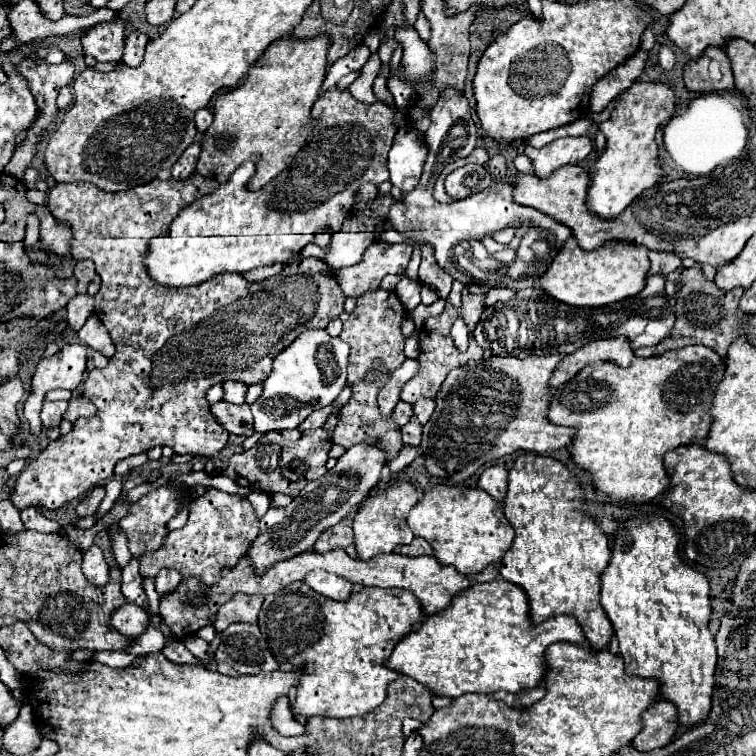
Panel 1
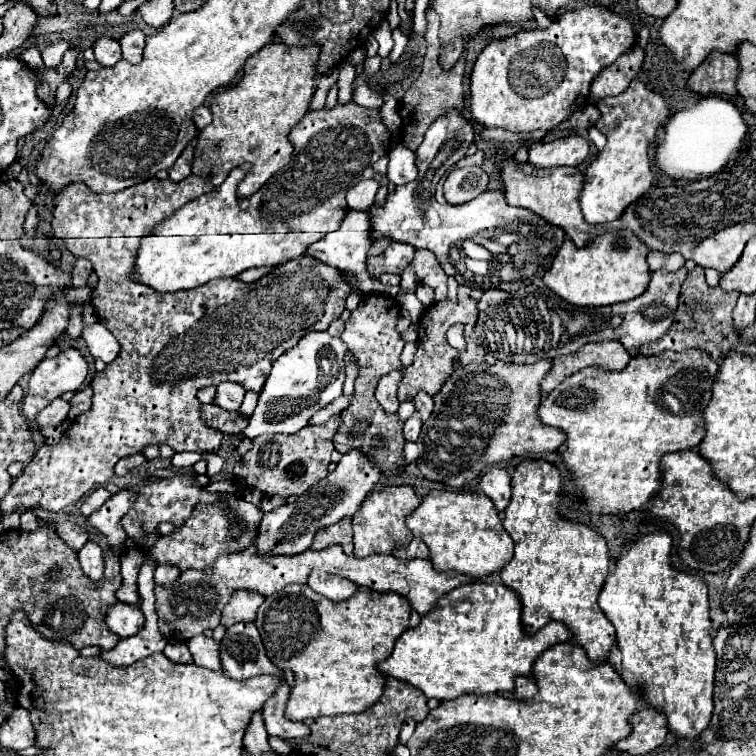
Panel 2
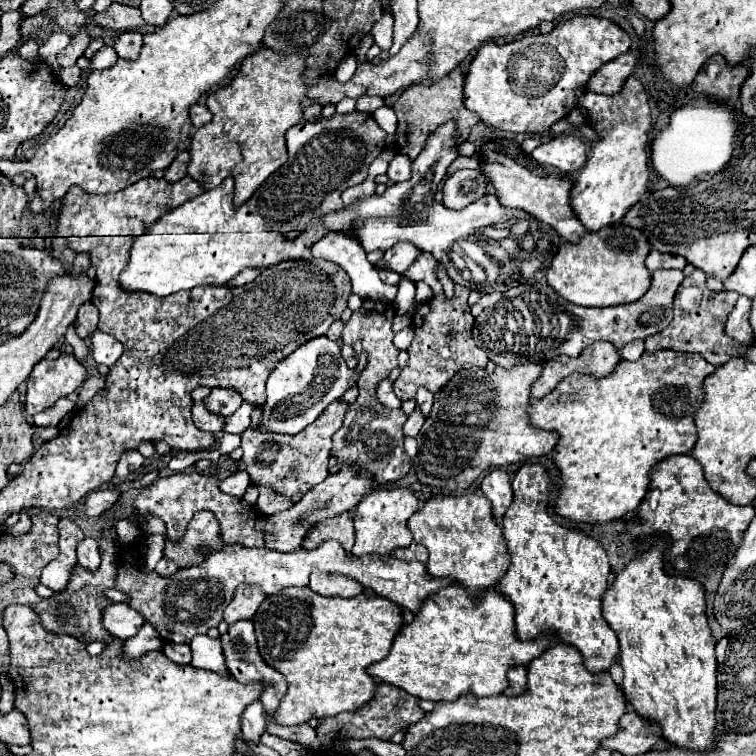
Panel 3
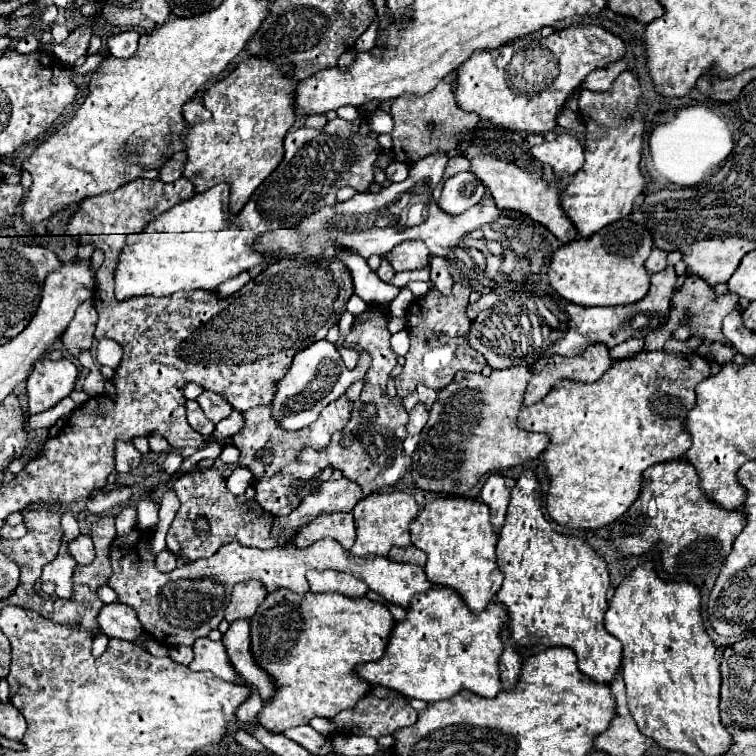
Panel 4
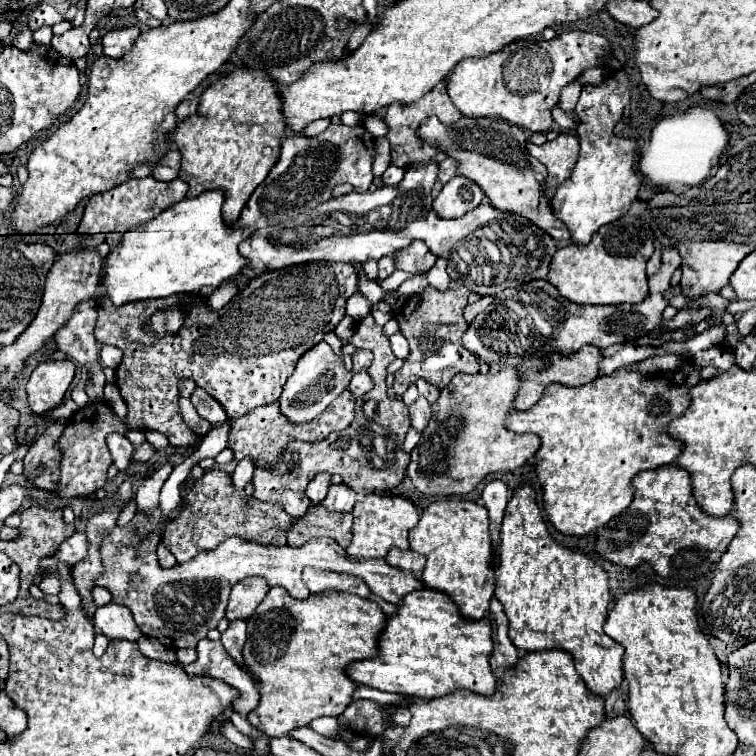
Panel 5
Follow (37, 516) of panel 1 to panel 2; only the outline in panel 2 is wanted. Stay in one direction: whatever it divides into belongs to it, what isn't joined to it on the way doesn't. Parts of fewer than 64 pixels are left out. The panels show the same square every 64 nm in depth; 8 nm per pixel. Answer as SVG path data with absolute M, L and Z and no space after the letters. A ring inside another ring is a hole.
M24 510L20 522L22 522L22 524L20 524L20 530L22 530L22 532L30 532L30 530L40 528L40 518L38 518L32 510Z

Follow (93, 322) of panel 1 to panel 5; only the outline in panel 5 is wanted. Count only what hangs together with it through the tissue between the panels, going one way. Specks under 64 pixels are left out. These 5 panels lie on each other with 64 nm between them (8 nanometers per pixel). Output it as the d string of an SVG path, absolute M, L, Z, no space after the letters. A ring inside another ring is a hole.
M104 344L102 350L100 350L100 362L102 366L108 366L108 368L118 368L118 364L122 362L122 350L118 346L110 346L110 344Z

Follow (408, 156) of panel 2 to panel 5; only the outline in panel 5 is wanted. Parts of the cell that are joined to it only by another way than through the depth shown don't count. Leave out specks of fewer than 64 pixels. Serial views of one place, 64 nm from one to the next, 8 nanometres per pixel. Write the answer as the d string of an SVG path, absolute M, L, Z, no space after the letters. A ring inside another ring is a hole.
M390 164L390 166L388 166L388 170L384 172L382 180L384 180L384 184L386 184L386 186L392 186L392 184L398 184L398 182L404 178L404 174L406 174L406 168L398 168L398 166Z

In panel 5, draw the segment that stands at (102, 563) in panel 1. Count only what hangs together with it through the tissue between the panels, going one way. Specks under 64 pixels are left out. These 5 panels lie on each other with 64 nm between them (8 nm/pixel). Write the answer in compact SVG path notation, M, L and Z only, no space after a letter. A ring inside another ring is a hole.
M76 532L76 534L72 534L70 538L66 538L66 540L60 544L58 552L56 552L52 558L42 560L40 572L38 572L38 576L35 577L34 583L37 585L40 583L42 576L44 576L44 568L46 568L46 566L52 566L52 564L56 564L56 562L76 564L76 562L82 562L86 556L88 556L88 540L86 540L86 534L84 534L84 532Z

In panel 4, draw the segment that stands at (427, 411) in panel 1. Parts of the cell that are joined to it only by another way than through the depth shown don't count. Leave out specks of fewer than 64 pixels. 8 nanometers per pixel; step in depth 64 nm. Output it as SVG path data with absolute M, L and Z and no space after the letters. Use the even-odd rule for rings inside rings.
M420 384L420 386L416 388L416 392L418 392L418 396L420 396L420 402L426 406L426 410L430 410L432 404L434 404L434 400L436 400L436 390L426 388L424 384Z

